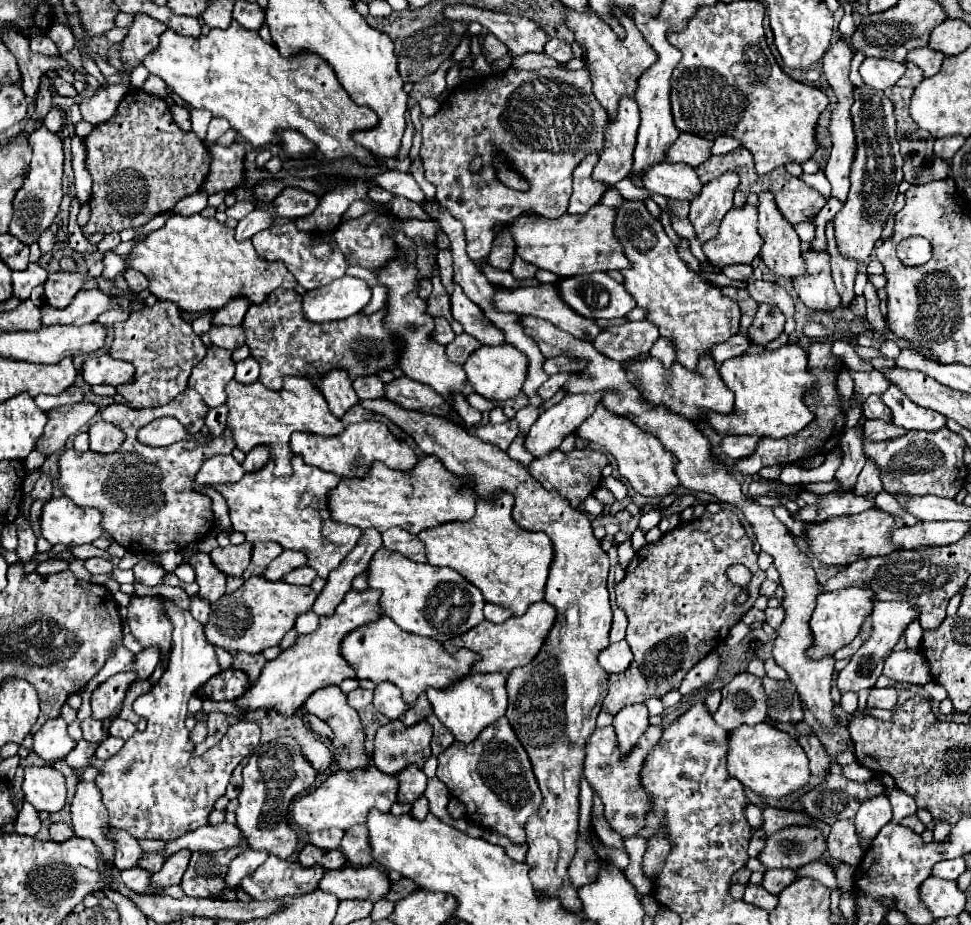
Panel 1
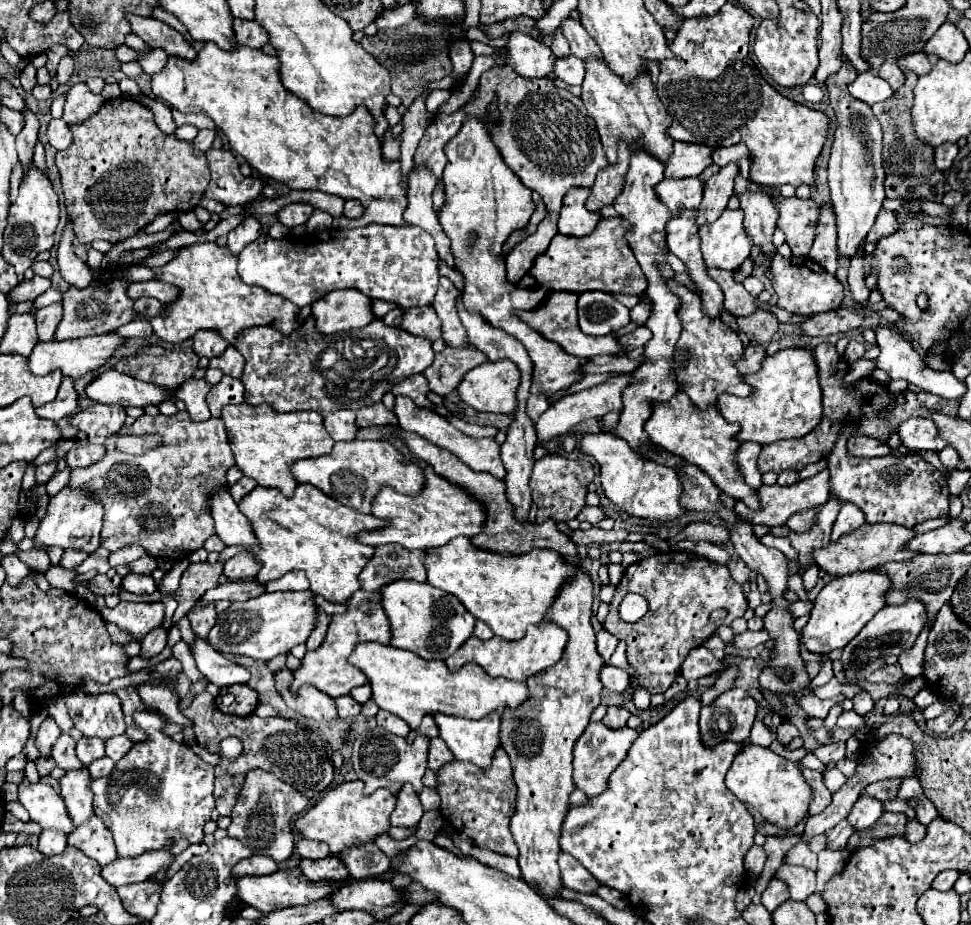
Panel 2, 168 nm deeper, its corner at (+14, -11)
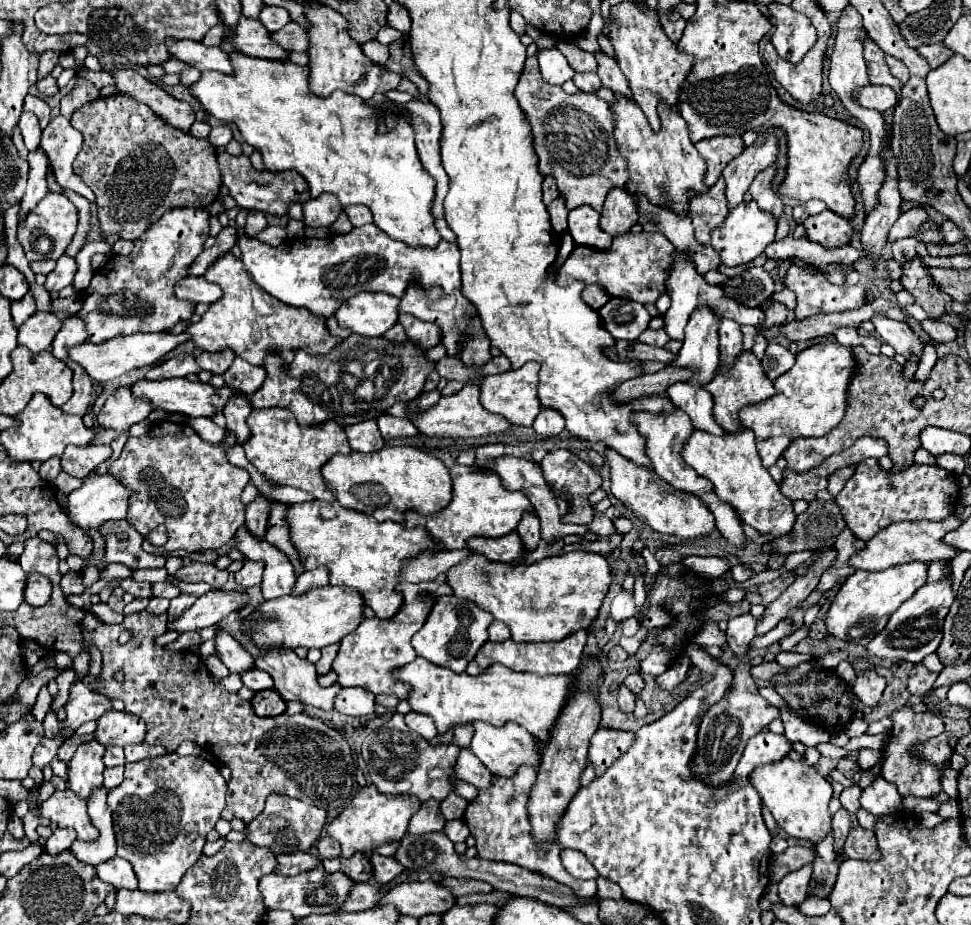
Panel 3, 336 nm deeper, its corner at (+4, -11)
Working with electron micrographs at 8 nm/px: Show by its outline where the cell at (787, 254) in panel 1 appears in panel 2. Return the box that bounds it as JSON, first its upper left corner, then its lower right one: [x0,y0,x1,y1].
[738,192,778,252]

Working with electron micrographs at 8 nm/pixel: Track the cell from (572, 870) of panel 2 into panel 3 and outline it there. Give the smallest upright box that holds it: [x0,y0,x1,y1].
[562,850,598,880]

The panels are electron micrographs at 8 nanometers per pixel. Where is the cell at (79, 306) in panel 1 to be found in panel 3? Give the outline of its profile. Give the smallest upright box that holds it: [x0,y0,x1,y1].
[78,210,208,342]

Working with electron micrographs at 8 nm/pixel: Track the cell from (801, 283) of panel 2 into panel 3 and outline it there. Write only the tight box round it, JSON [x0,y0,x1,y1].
[786,264,866,320]

